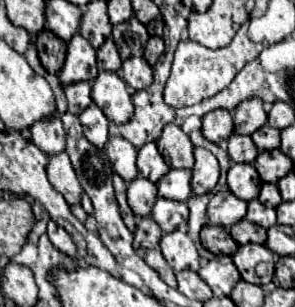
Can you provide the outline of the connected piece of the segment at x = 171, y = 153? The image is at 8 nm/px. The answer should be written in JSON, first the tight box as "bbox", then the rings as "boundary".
{"bbox":[157,124,193,168],"boundary":[[[175,124],[163,128],[161,138],[157,140],[159,154],[165,158],[169,168],[191,168],[193,166],[193,144],[189,136]]]}

